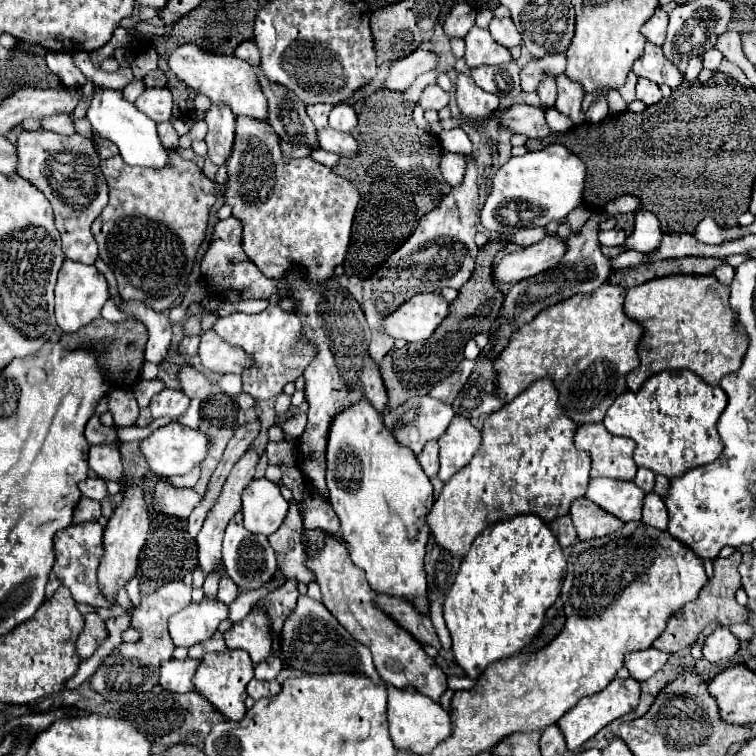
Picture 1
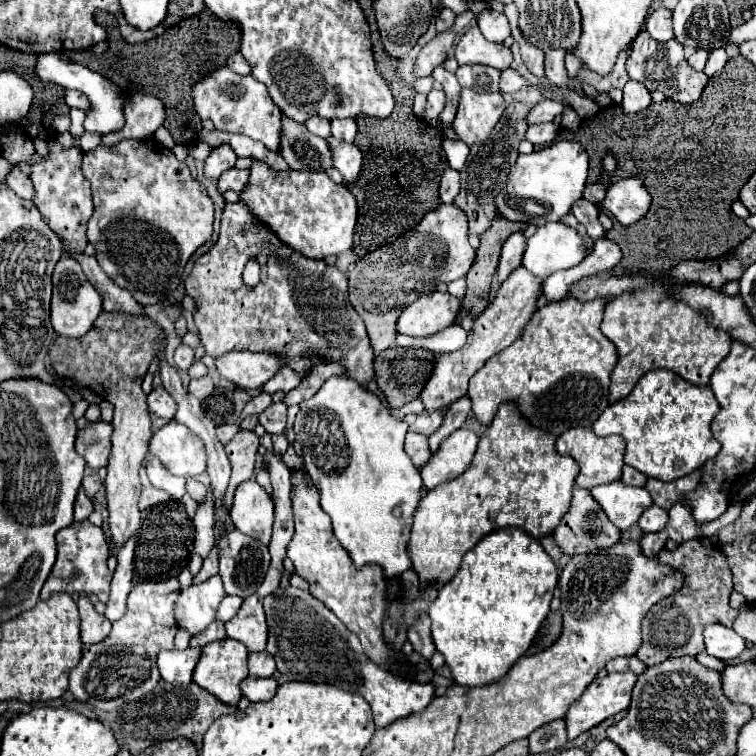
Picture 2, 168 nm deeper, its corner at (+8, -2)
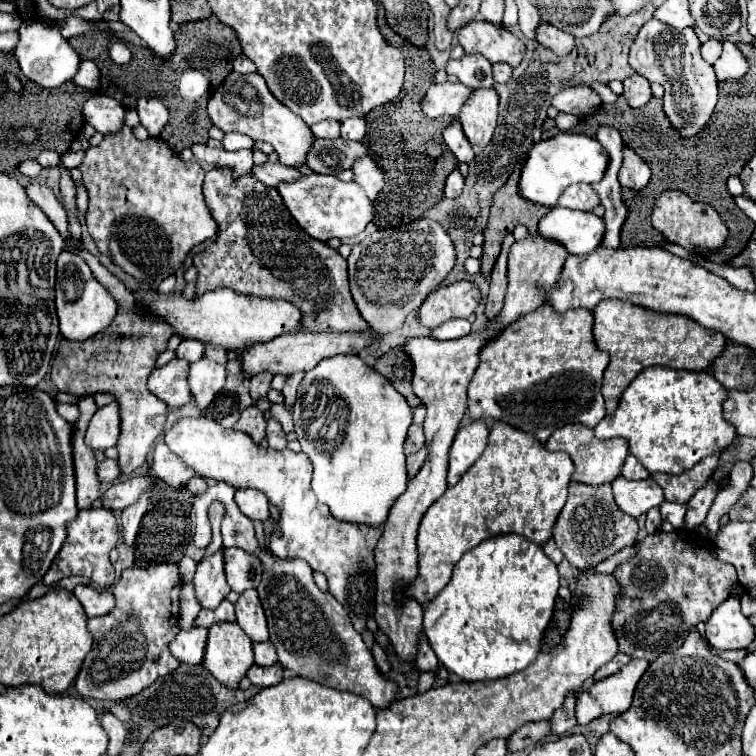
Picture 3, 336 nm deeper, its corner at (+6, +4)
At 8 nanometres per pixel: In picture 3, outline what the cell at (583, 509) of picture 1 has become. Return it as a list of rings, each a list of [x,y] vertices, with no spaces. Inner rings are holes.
[[[570,482],[568,502],[562,508],[558,522],[554,526],[554,540],[572,566],[576,566],[578,570],[592,568],[598,562],[622,550],[624,546],[634,544],[636,534],[638,534],[636,520],[624,516],[624,512],[616,508],[616,502],[612,500],[610,484],[590,486],[582,482]]]

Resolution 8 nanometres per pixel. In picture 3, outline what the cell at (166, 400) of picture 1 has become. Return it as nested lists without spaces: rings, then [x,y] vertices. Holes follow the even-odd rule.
[[[174,358],[164,368],[156,368],[148,378],[148,390],[158,396],[170,408],[182,408],[190,402],[192,394],[186,382],[190,364],[186,360]]]

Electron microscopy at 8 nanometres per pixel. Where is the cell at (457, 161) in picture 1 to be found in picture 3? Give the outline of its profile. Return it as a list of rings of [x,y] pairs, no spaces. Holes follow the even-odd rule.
[[[452,170],[452,174],[448,176],[446,180],[446,188],[444,188],[444,196],[446,198],[456,198],[460,192],[462,192],[462,186],[464,186],[464,176],[460,174],[460,170]]]

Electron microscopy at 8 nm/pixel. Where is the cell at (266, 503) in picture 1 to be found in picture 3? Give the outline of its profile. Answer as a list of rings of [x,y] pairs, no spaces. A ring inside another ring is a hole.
[[[240,488],[236,492],[236,504],[244,516],[256,522],[266,522],[270,520],[268,512],[268,498],[262,492],[256,492],[254,488]]]

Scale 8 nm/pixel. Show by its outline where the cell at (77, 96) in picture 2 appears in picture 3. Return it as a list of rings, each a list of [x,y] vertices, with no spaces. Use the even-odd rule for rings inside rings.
[[[104,94],[88,98],[82,106],[82,114],[84,120],[92,124],[100,134],[112,134],[124,126],[124,108],[118,104],[118,100]]]

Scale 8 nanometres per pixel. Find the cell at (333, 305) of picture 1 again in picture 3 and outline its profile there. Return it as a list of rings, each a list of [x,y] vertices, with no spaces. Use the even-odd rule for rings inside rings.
[[[212,168],[206,172],[204,180],[204,196],[218,222],[218,238],[216,246],[208,246],[202,254],[196,254],[196,296],[202,296],[214,288],[230,288],[244,296],[258,298],[284,298],[292,302],[302,312],[302,328],[304,330],[330,330],[330,332],[368,332],[370,326],[360,316],[350,288],[348,288],[348,272],[346,260],[338,254],[338,250],[328,248],[320,240],[312,240],[294,220],[288,216],[280,194],[274,188],[264,186],[254,176],[246,174],[240,180],[232,180],[228,168]]]

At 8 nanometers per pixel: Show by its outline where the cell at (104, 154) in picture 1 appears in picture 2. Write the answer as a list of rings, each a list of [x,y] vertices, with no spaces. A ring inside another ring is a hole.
[[[134,94],[124,104],[126,124],[120,132],[110,133],[102,137],[106,146],[116,144],[123,139],[141,139],[152,136],[166,120],[164,106],[152,94]]]

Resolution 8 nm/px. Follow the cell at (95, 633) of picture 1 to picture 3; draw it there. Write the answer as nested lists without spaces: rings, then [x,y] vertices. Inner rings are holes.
[[[76,586],[74,596],[84,606],[88,618],[104,616],[104,614],[114,610],[114,596],[108,590],[98,590],[98,588],[92,588],[92,586]]]

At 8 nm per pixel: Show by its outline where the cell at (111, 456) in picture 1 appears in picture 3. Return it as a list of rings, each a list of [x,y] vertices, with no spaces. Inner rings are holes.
[[[112,402],[104,408],[98,408],[98,412],[92,416],[88,428],[86,428],[86,444],[94,452],[108,450],[116,446],[120,434],[120,416],[118,416],[118,404]]]

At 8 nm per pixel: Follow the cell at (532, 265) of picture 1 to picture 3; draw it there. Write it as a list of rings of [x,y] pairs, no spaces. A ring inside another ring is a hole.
[[[552,208],[538,224],[538,236],[558,242],[568,254],[590,254],[602,242],[604,220],[592,212]]]

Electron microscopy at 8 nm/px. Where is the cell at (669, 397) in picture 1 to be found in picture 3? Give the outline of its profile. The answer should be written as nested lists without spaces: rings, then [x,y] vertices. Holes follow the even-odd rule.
[[[650,366],[626,388],[616,412],[604,416],[594,428],[594,434],[598,438],[624,436],[630,444],[630,454],[634,454],[650,474],[680,474],[702,458],[722,452],[736,438],[734,428],[726,424],[722,416],[726,394],[726,388],[708,372]]]

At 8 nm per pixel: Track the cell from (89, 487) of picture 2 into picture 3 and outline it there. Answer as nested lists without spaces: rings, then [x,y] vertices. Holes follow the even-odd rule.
[[[104,458],[104,460],[98,464],[98,478],[100,478],[102,484],[110,484],[110,482],[116,480],[118,476],[120,476],[120,470],[118,470],[116,460]]]

